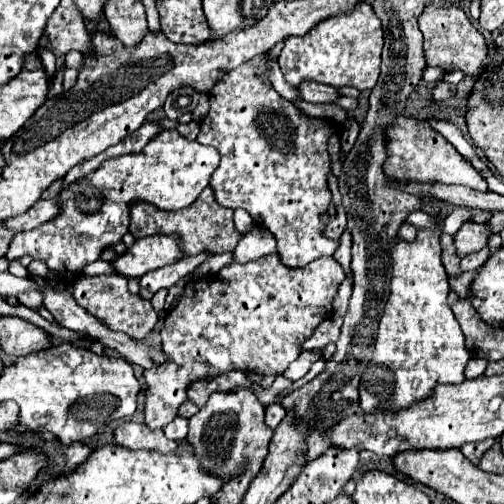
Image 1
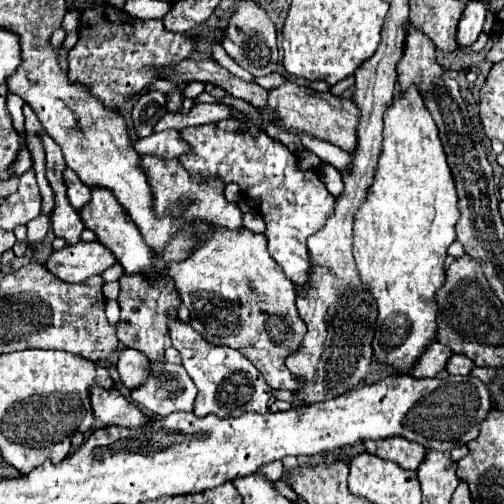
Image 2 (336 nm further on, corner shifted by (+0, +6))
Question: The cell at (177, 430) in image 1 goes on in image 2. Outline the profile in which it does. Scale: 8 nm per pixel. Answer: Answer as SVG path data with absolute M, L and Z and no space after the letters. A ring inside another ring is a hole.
M162 361L162 365L152 363L150 381L132 391L134 403L158 417L168 417L174 411L192 411L194 397L196 389L186 369L168 361Z

